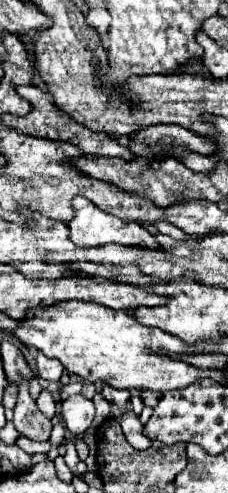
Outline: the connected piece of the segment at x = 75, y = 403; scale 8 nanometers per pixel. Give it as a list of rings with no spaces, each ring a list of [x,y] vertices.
[[[76,394],[70,396],[66,402],[62,402],[60,414],[68,432],[72,436],[82,436],[88,430],[90,422],[94,420],[94,404],[82,394]]]

